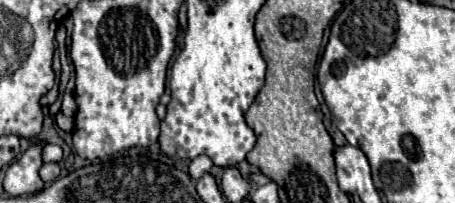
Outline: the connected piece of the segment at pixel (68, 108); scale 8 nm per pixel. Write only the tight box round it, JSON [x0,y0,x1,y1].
[61,93,77,117]

